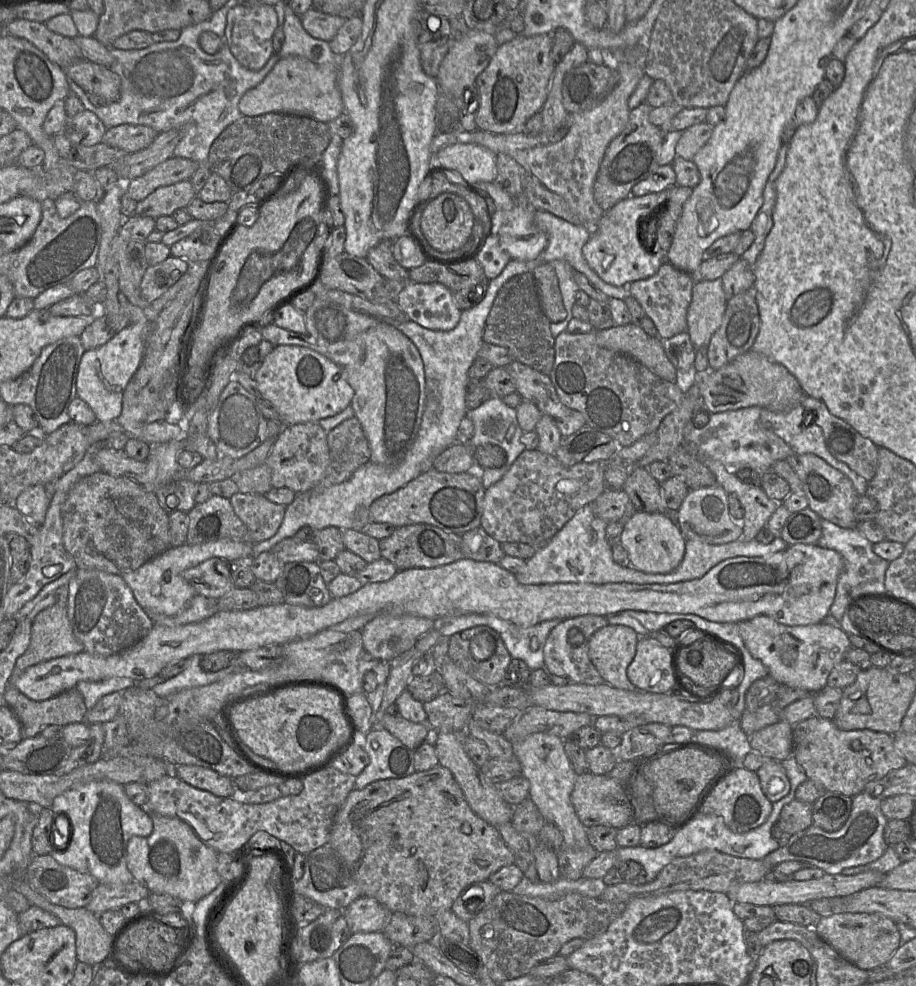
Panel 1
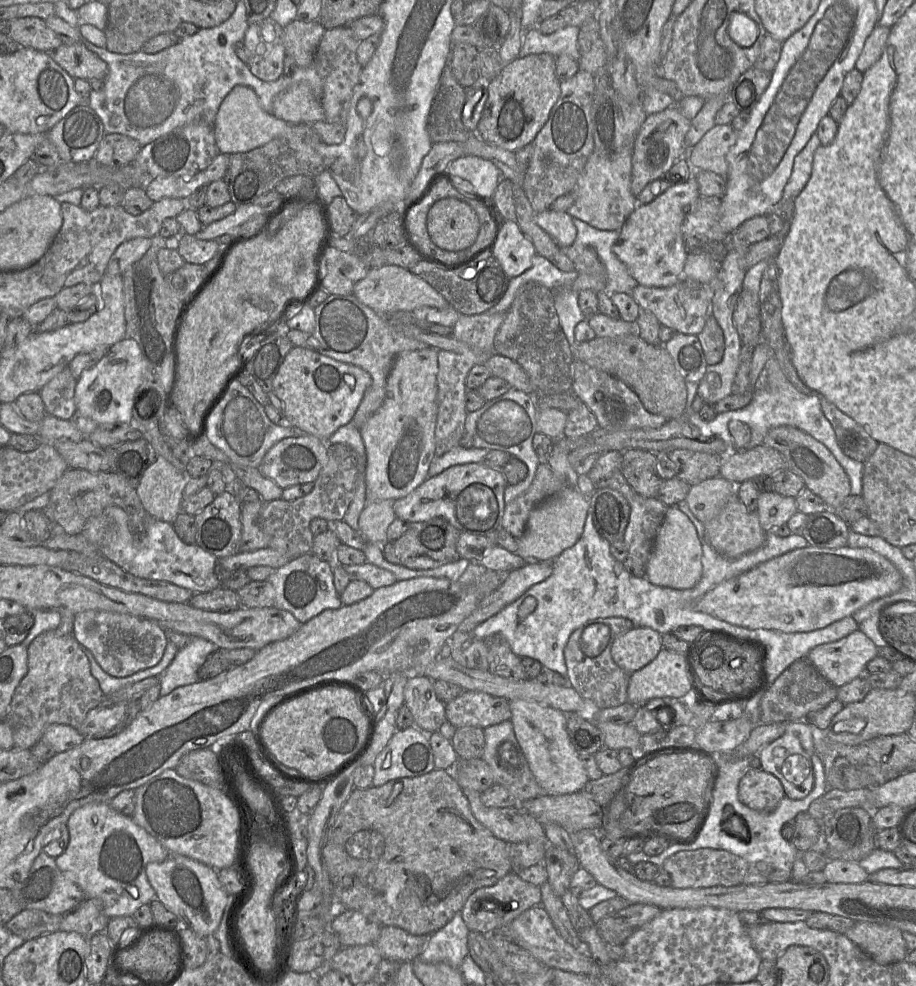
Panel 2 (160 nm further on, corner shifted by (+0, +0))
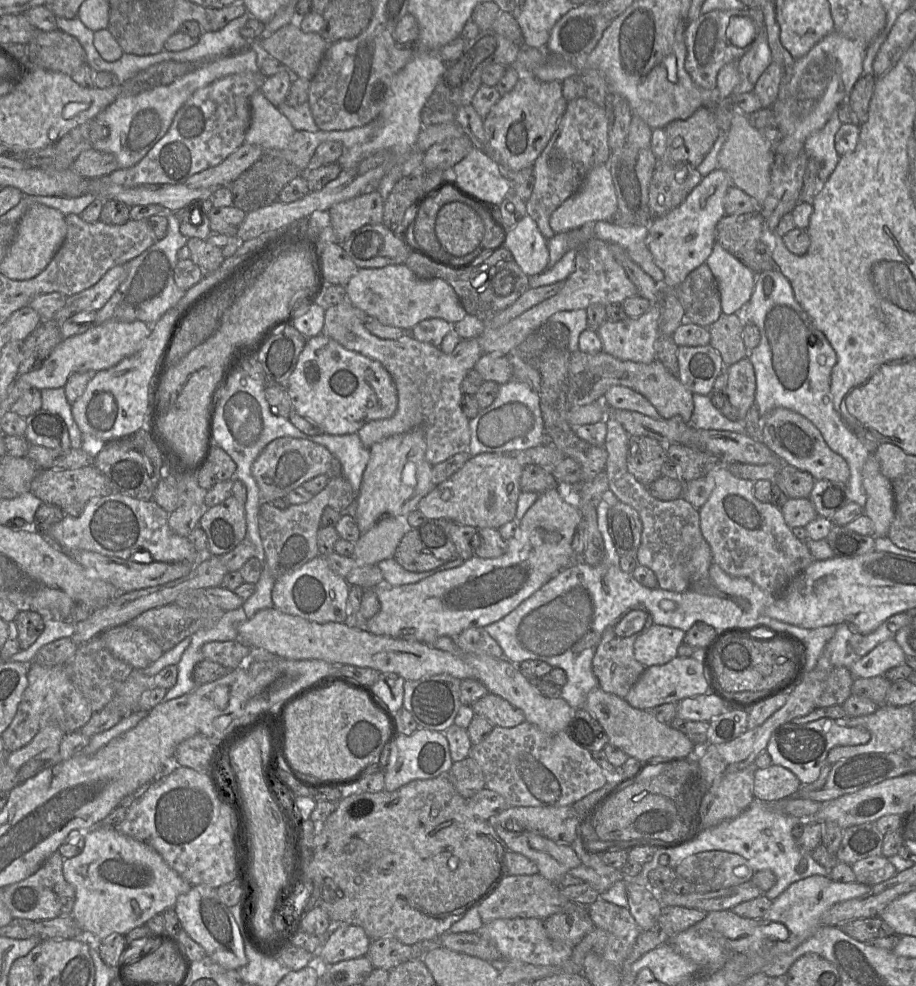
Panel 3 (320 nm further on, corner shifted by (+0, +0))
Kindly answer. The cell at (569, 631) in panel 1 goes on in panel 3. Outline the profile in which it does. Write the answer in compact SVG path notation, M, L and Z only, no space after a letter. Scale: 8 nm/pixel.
M638 604L625 610L605 629L592 660L592 670L598 679L599 688L625 698L646 669L634 656L634 642L653 625L651 613L644 605Z

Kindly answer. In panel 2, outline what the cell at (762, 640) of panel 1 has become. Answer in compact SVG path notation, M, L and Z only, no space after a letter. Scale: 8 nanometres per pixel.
M857 630L836 642L815 647L806 659L838 688L865 676L866 665L878 654L875 643Z

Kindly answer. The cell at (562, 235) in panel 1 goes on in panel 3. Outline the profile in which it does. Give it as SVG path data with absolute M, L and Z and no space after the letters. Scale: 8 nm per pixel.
M610 221L594 223L595 237L607 243L622 246L630 258L636 262L658 285L664 280L664 272L657 266L647 246L649 225L620 226Z

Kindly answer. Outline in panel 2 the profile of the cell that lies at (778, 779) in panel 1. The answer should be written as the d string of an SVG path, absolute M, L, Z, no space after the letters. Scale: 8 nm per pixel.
M806 721L789 722L784 734L759 751L761 769L776 776L790 799L805 798L814 787L812 756L815 754L815 729Z

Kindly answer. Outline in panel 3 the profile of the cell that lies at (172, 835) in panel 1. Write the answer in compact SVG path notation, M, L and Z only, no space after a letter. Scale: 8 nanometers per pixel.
M207 885L192 886L189 892L177 898L173 909L182 929L215 963L227 970L238 970L247 964L244 949L244 939L247 937L240 930L229 908L220 901L215 888Z

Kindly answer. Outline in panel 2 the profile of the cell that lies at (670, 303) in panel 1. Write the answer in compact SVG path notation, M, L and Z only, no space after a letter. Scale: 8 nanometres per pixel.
M684 277L669 287L650 287L638 284L631 295L640 308L651 312L661 325L683 334L698 335L712 314L713 289Z

